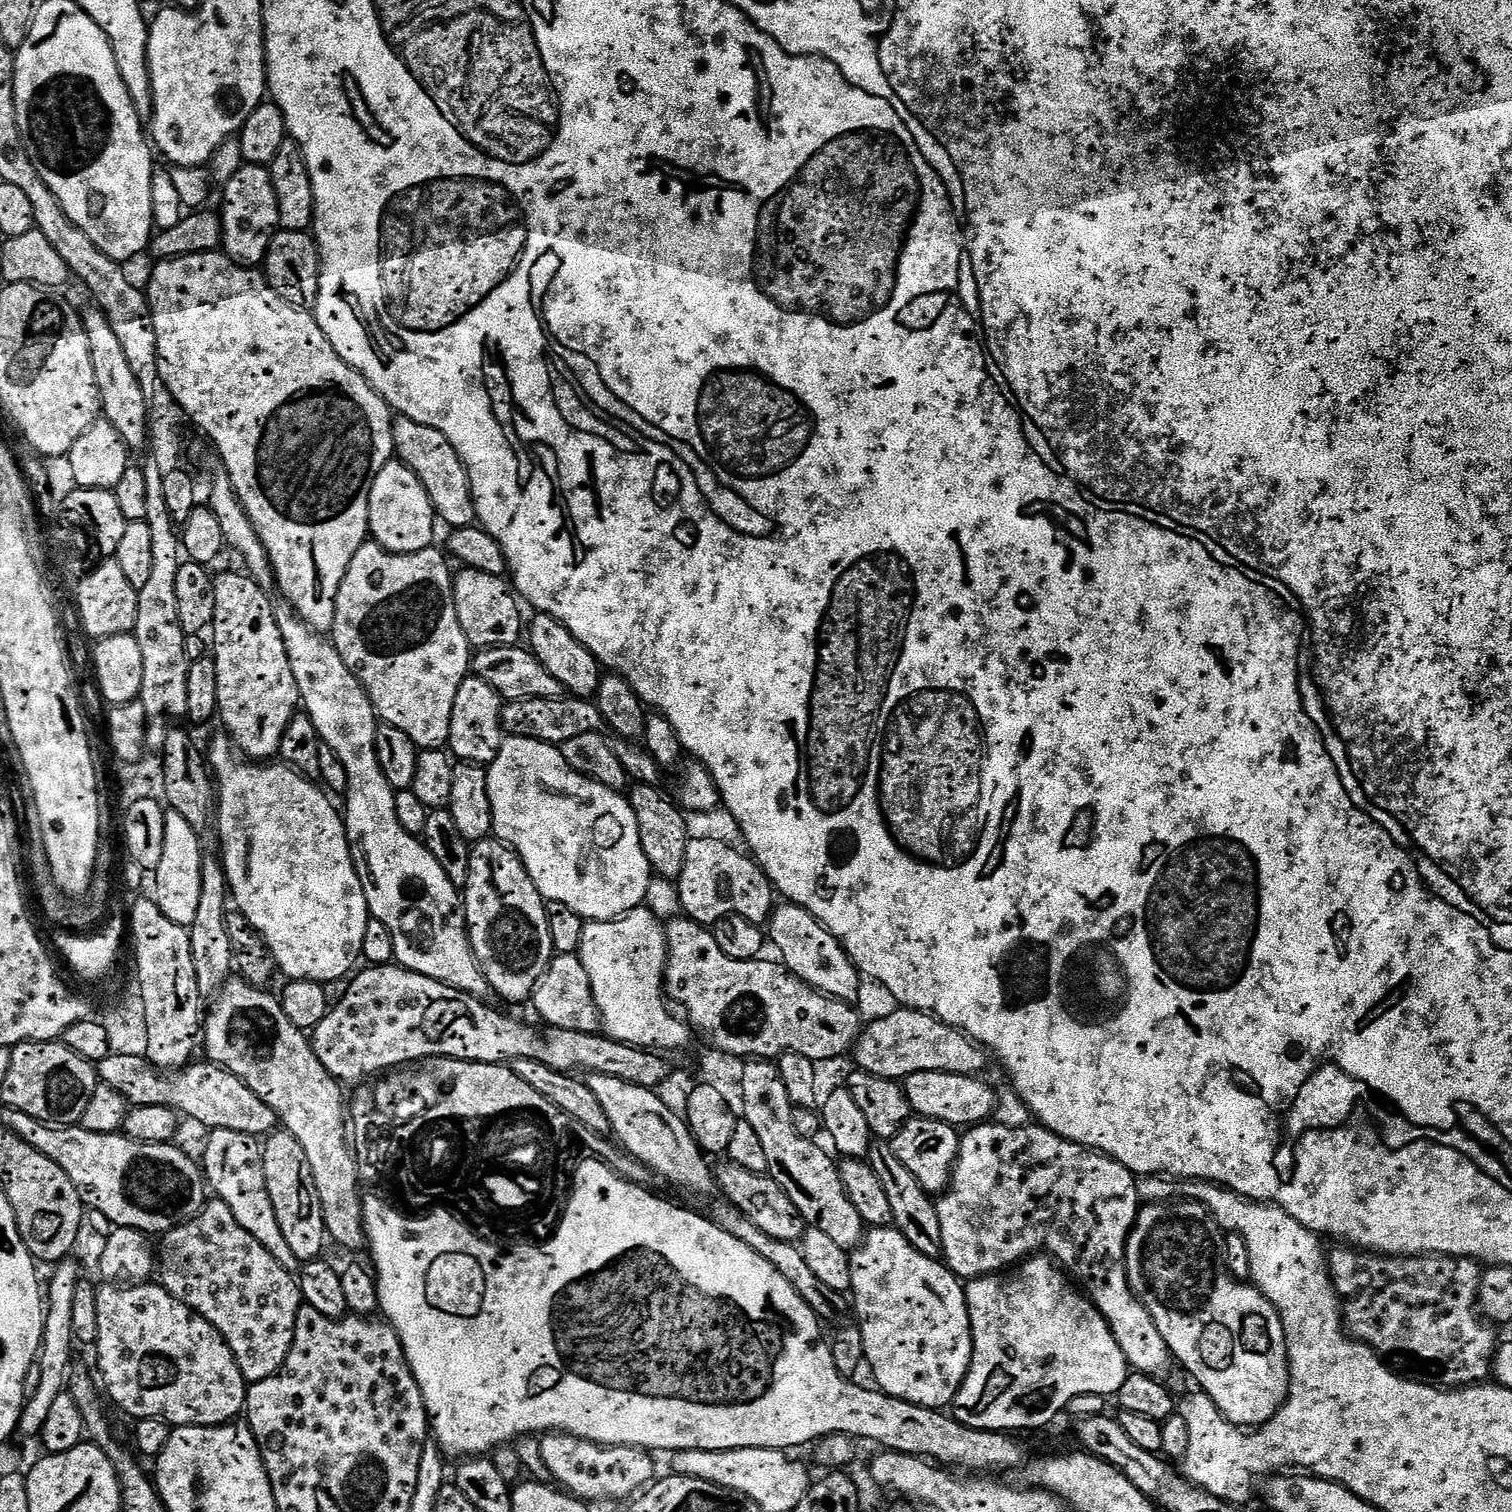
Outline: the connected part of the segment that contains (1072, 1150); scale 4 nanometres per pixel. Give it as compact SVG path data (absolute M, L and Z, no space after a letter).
M992 1123L969 1127L961 1135L952 1182L935 1201L938 1222L942 1226L943 1263L957 1278L967 1282L980 1276L999 1274L1030 1256L1051 1256L1073 1281L1078 1282L1106 1318L1129 1367L1141 1375L1162 1375L1172 1364L1171 1352L1158 1333L1153 1316L1133 1294L1125 1266L1128 1237L1124 1228L1135 1226L1136 1214L1142 1207L1136 1189L1137 1177L1122 1166L1122 1162L1092 1148L1083 1148L1048 1128L1007 1128L1004 1124Z

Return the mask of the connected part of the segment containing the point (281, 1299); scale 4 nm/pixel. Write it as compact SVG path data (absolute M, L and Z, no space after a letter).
M217 1198L209 1199L194 1219L163 1233L161 1240L164 1241L158 1244L159 1283L224 1335L245 1381L270 1379L286 1362L294 1342L296 1319L302 1306L297 1277L284 1269L261 1242L252 1238L238 1224L230 1206Z

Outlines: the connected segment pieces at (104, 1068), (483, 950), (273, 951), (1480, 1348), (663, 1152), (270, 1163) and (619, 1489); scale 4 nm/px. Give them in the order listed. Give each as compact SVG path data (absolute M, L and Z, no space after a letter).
M111 1053L98 1062L98 1080L99 1083L113 1088L119 1096L123 1096L129 1105L175 1109L177 1113L197 1120L204 1130L221 1128L264 1138L277 1127L274 1110L266 1106L266 1102L262 1102L262 1098L258 1098L254 1090L246 1087L237 1076L211 1062L196 1063L192 1062L179 1070L162 1074L161 1069L150 1063L147 1055L135 1057Z
M489 838L471 845L470 851L468 885L462 888L468 941L489 989L512 1004L525 1003L554 955L546 901L507 844Z
M227 734L219 735L214 737L212 745L206 748L206 759L209 769L214 773L215 779L218 781L220 852L224 861L224 873L228 879L231 899L233 901L236 899L235 907L250 922L250 926L254 926L254 930L258 930L258 934L266 942L268 953L276 960L277 969L283 975L285 972L285 977L288 980L329 982L328 980L342 979L341 981L343 981L357 967L357 965L355 966L356 960L359 961L361 959L362 937L366 935L366 926L370 919L370 913L366 902L366 894L362 890L362 882L358 878L356 867L352 861L352 848L348 845L348 828L344 824L341 809L336 809L328 801L330 799L329 793L323 787L317 786L311 780L307 780L307 778L289 768L283 762L244 762L248 764L240 764L241 757L238 755L236 745L232 743L231 736Z
M1336 1246L1327 1257L1328 1272L1332 1275L1332 1284L1342 1301L1342 1315L1345 1329L1362 1344L1374 1349L1378 1354L1384 1352L1405 1352L1408 1356L1417 1356L1420 1360L1432 1364L1432 1372L1437 1376L1439 1387L1468 1388L1472 1384L1483 1384L1492 1376L1492 1361L1498 1347L1497 1329L1485 1320L1478 1305L1480 1302L1480 1277L1482 1268L1471 1256L1382 1256L1378 1252L1353 1250L1348 1246Z
M589 1075L586 1083L588 1089L594 1094L594 1098L598 1098L598 1102L602 1102L602 1110L606 1110L606 1118L612 1123L611 1135L619 1141L627 1155L647 1168L649 1173L656 1175L657 1172L666 1183L673 1184L676 1188L697 1192L697 1197L700 1198L708 1198L713 1195L712 1172L708 1169L707 1162L704 1161L707 1160L705 1153L701 1152L699 1146L696 1145L692 1131L689 1130L685 1117L681 1113L679 1116L666 1101L659 1100L653 1089L627 1084L622 1082L622 1078Z
M276 1130L263 1141L263 1158L266 1190L278 1218L278 1226L286 1238L294 1258L300 1262L313 1261L321 1255L326 1245L324 1215L318 1190L314 1186L314 1174L310 1162L306 1162L306 1150L289 1132Z
M554 1432L540 1440L540 1449L542 1462L546 1462L552 1480L561 1489L585 1502L627 1501L641 1490L647 1489L657 1475L656 1468L652 1465L653 1457L643 1448L613 1448L577 1436L569 1436L567 1432Z

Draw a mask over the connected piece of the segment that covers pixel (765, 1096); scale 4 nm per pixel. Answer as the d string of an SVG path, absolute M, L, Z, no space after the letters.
M752 1058L745 1063L742 1074L742 1098L744 1099L742 1118L746 1122L750 1122L750 1126L754 1126L754 1131L758 1133L758 1139L762 1142L762 1150L766 1154L768 1163L767 1175L771 1176L774 1182L778 1182L778 1186L782 1186L782 1190L788 1195L790 1202L794 1202L794 1206L800 1211L800 1217L804 1219L805 1225L822 1230L822 1234L829 1236L833 1242L838 1242L840 1248L855 1249L866 1235L865 1222L858 1214L858 1210L854 1210L854 1202L850 1202L850 1198L842 1186L837 1161L835 1159L832 1161L819 1148L819 1143L802 1138L798 1134L798 1130L794 1130L792 1121L794 1105L790 1094L786 1094L786 1086L780 1077L780 1069L771 1059Z

